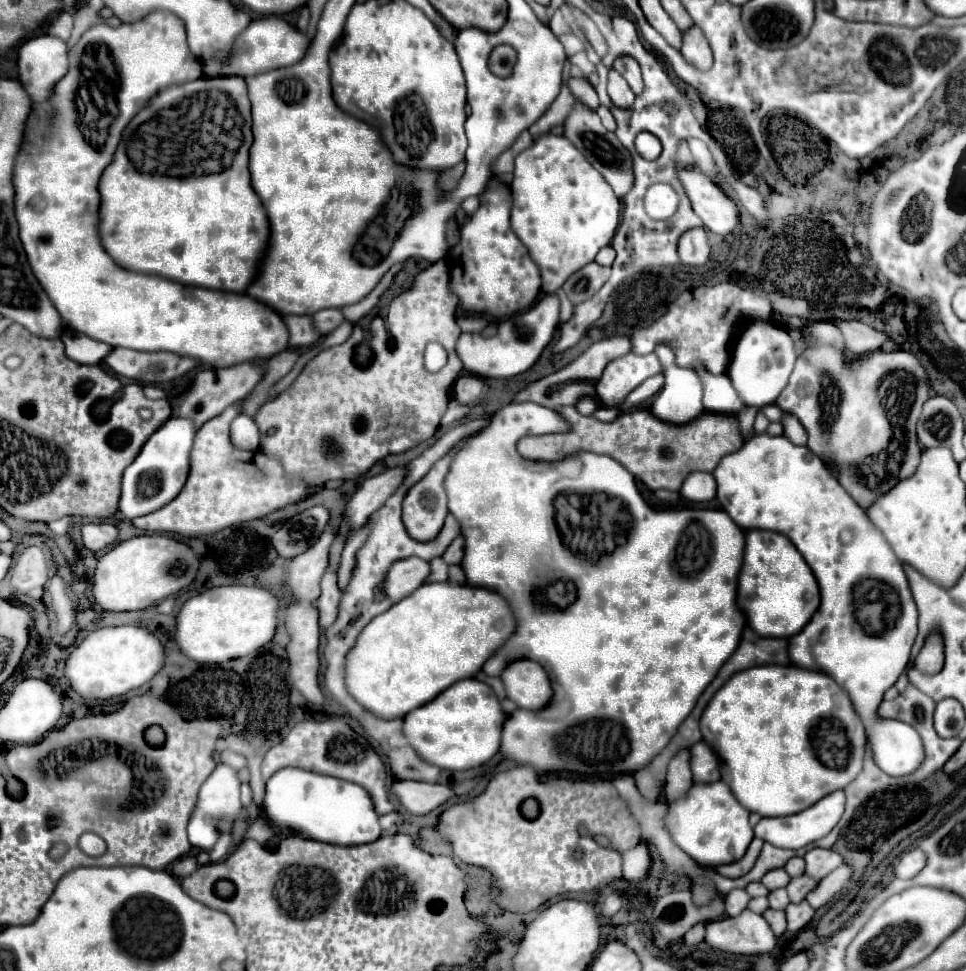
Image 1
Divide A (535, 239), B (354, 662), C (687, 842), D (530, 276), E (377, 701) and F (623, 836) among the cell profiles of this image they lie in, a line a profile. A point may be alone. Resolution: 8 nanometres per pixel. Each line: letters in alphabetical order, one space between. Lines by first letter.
A
B E
C
D
F

